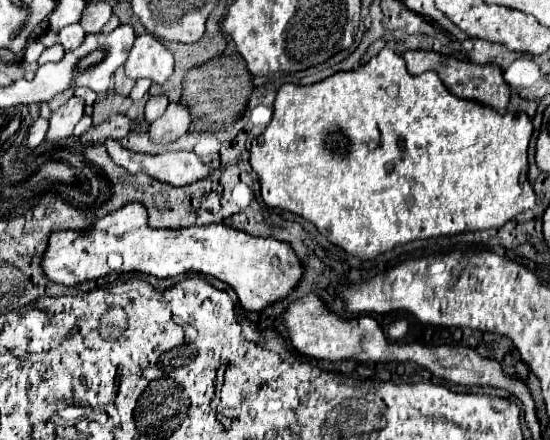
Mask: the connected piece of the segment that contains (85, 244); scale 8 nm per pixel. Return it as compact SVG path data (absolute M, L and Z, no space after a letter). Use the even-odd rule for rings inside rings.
M141 202L125 204L119 210L103 216L91 226L91 230L53 232L41 266L51 282L67 284L67 286L101 278L111 272L143 272L143 274L153 274L157 278L169 278L187 270L195 270L207 276L215 276L217 280L229 284L237 292L241 306L245 310L257 310L257 312L263 310L267 304L283 300L299 284L303 276L303 266L287 242L279 242L275 238L251 236L247 232L235 230L225 224L207 224L207 226L193 226L193 228L179 228L179 230L155 230L147 224L147 214Z

